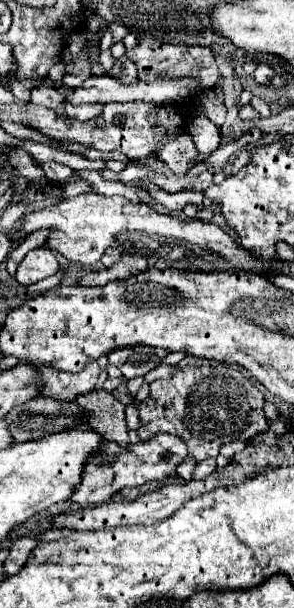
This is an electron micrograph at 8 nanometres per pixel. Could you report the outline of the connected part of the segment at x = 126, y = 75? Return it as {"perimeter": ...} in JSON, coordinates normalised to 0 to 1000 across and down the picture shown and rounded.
{"perimeter":[[[422,90],[422,94],[395,97],[395,104],[388,104],[381,117],[374,117],[374,127],[408,130],[422,140],[442,140],[442,137],[463,133],[463,130],[456,130],[456,127],[463,127],[463,110],[456,110],[449,100]]]}

